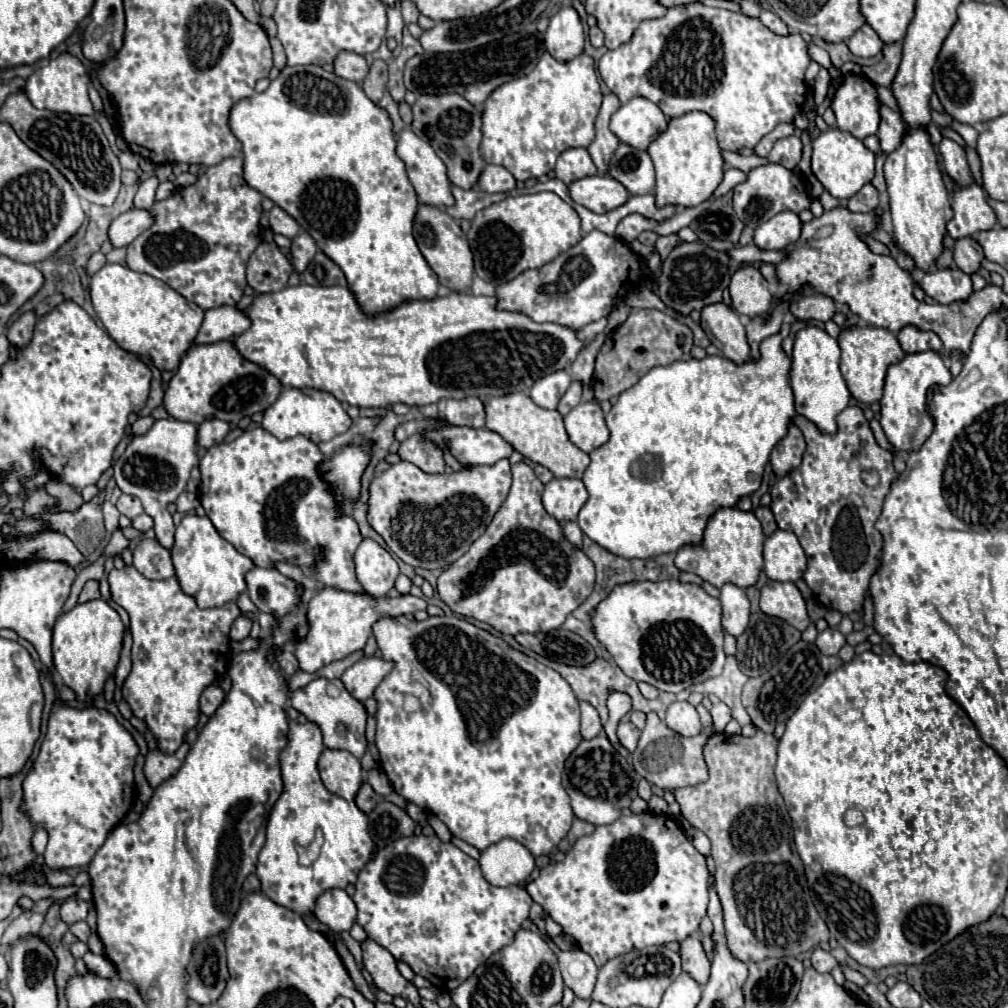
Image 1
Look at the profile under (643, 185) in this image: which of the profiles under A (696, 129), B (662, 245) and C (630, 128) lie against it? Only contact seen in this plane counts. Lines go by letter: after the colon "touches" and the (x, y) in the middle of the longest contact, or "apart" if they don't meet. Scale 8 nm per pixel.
A: touches (653, 168)
B: apart
C: touches (632, 146)

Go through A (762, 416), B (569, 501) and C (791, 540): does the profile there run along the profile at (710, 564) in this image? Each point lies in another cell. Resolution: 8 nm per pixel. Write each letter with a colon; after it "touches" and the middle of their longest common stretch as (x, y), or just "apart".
A: touches (705, 527)
B: apart
C: touches (762, 554)

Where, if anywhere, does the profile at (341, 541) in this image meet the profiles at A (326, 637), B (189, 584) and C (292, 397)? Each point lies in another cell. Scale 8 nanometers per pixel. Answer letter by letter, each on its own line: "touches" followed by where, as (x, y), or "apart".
A: touches (343, 590)
B: touches (229, 542)
C: touches (287, 438)

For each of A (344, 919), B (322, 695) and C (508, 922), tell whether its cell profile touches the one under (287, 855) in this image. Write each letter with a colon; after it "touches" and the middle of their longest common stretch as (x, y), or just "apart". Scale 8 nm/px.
A: touches (324, 892)
B: touches (319, 730)
C: touches (363, 866)

